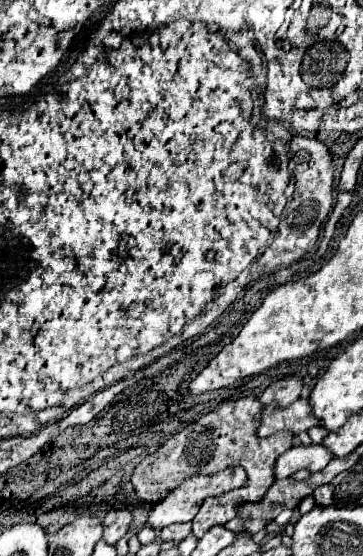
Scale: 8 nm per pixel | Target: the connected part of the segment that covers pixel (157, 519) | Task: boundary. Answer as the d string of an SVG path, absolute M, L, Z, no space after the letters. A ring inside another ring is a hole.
M238 466L227 468L213 475L194 475L190 479L186 479L186 483L182 483L182 487L174 489L166 499L162 499L160 503L156 503L152 507L152 513L148 517L148 525L152 525L154 529L162 529L168 527L172 523L184 523L184 521L192 521L202 505L202 501L206 497L220 496L231 490L240 488L247 481L245 470Z

